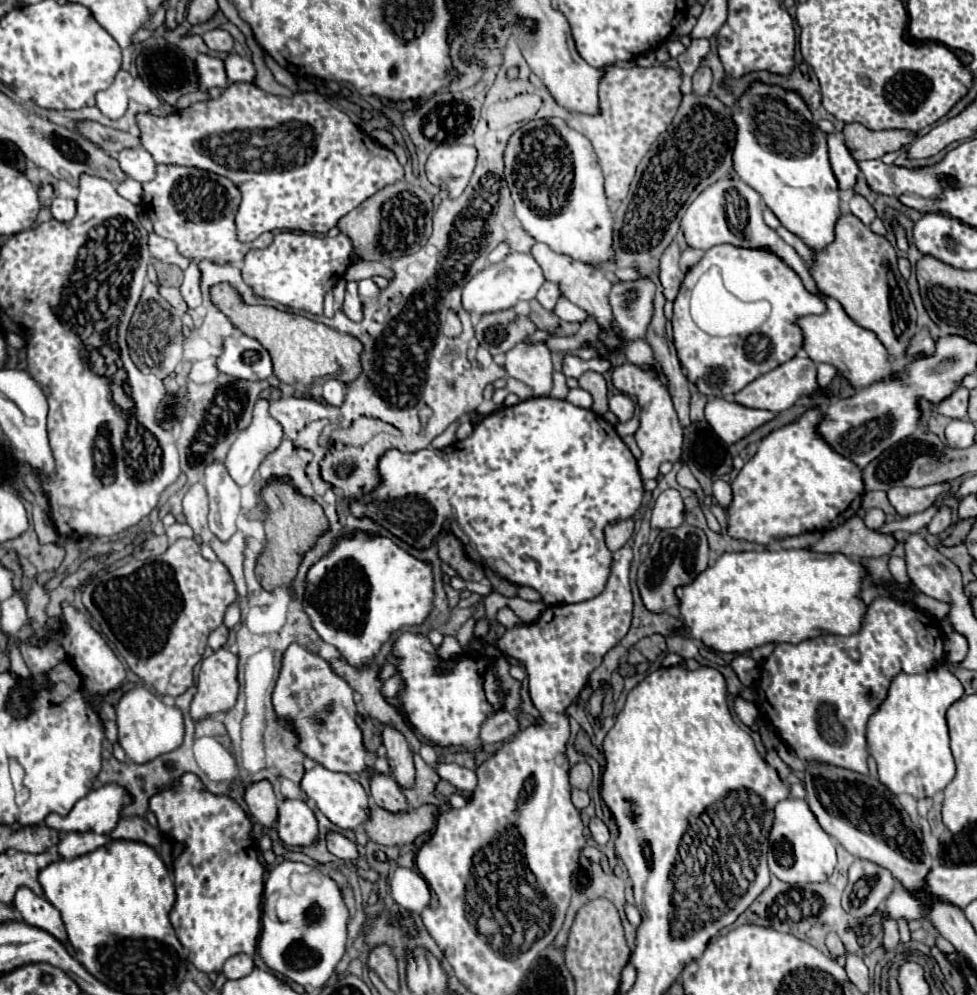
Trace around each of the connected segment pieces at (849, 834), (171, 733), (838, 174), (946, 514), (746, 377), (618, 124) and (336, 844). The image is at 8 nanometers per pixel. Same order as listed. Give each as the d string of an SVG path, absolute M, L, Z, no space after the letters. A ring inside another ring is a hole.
M805 762L803 786L817 822L847 852L891 870L909 890L923 886L925 874L931 868L931 856L921 840L919 828L885 784L871 774L857 774L839 766L825 766L823 762Z
M133 688L117 702L117 728L119 744L127 754L127 760L143 764L165 752L171 752L183 742L183 716L177 706L165 706L151 690Z
M829 134L827 144L829 144L831 168L833 168L833 174L837 178L839 190L851 190L855 186L857 174L859 174L859 166L855 162L855 158L849 154L849 150L847 150L845 142L841 140L841 136Z
M941 504L939 506L939 510L937 510L937 514L933 516L933 520L929 522L929 526L927 526L927 530L931 532L931 534L941 534L941 532L945 532L947 528L951 526L951 508L949 506L945 506L945 504Z
M721 244L709 248L705 256L685 274L681 290L673 302L673 344L677 348L681 366L687 370L687 380L701 394L723 398L727 394L737 394L761 374L767 374L769 370L785 364L789 358L795 358L803 348L803 334L797 326L799 318L815 312L823 314L825 310L825 300L805 290L795 270L785 266L785 262L781 262L781 258L777 258L777 254L771 250L749 250ZM713 264L721 266L721 270L725 270L733 282L741 282L741 286L745 286L753 298L771 302L771 316L753 334L745 338L709 338L709 334L693 326L693 318L689 318L689 290L693 290L693 282L697 282L697 278Z
M651 66L651 68L607 68L599 84L599 100L601 114L571 114L567 124L589 138L593 150L599 158L603 176L605 176L605 194L609 200L623 200L629 184L633 180L635 168L649 150L649 146L657 140L657 136L669 126L681 103L680 86L682 74L679 69L667 66Z
M327 832L327 848L329 848L329 852L333 854L333 856L337 856L339 860L345 860L345 862L349 862L349 860L355 860L357 858L357 846L351 842L351 840L347 840L343 834L339 834L339 832Z

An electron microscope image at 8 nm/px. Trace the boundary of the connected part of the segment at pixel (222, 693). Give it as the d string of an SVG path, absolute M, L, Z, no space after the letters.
M221 648L201 662L197 692L191 702L191 720L203 720L215 712L233 708L239 694L237 656Z

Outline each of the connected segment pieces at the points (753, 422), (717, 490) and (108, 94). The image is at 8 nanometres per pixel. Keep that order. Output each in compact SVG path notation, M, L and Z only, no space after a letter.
M711 400L705 406L705 418L725 444L735 444L737 440L751 434L755 428L773 420L775 414L769 410L745 408L737 402Z
M715 480L713 482L713 496L723 508L727 508L731 502L731 486L725 480Z
M119 70L113 84L107 90L101 90L97 94L97 108L107 118L121 118L127 110L127 90L133 84L133 76L127 70Z

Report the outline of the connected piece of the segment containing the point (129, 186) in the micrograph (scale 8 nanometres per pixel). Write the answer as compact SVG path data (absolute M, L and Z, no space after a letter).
M125 178L125 180L119 182L115 188L117 188L117 192L119 192L123 198L127 198L129 202L133 202L133 204L141 204L143 190L141 190L141 184L139 184L137 180L133 180L133 178Z

